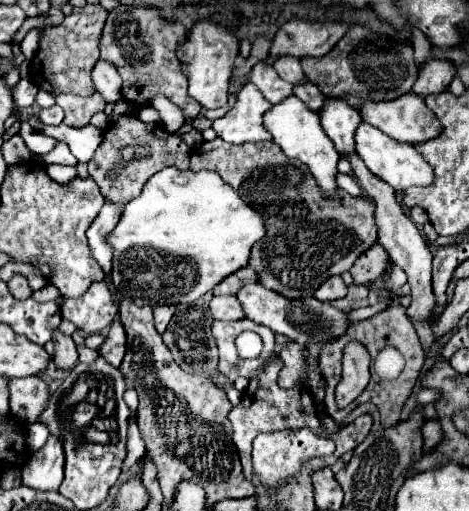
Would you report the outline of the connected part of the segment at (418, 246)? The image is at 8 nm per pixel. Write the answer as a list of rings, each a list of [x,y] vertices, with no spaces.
[[[351,152],[351,156],[343,156],[341,154],[341,158],[345,158],[345,160],[351,162],[355,180],[359,182],[359,186],[363,188],[363,192],[375,202],[375,222],[377,222],[377,228],[379,228],[379,244],[389,252],[389,258],[395,264],[391,268],[391,276],[385,282],[379,278],[371,286],[395,292],[399,286],[403,286],[407,282],[407,276],[409,276],[409,284],[411,284],[411,290],[413,290],[413,302],[407,308],[407,316],[429,320],[429,316],[433,314],[433,306],[435,306],[435,296],[433,296],[433,290],[431,290],[431,260],[433,260],[433,254],[429,252],[425,240],[417,232],[417,226],[411,222],[411,218],[395,202],[393,188],[387,182],[379,180],[371,170],[367,170],[365,164],[363,164],[363,160],[355,152]]]

